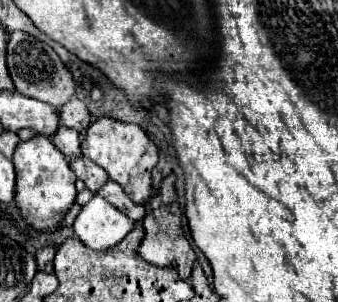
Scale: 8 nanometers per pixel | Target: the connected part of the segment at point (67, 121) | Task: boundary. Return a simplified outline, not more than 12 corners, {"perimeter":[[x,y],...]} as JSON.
{"perimeter":[[77,97],[59,111],[63,127],[85,133],[91,115]]}

